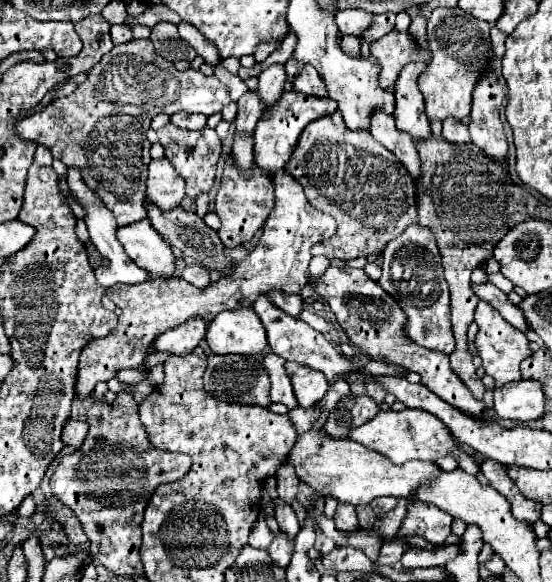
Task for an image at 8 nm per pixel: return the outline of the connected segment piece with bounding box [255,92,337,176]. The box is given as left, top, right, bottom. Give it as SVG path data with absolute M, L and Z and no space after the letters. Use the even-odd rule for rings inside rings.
M283 92L279 102L275 106L269 106L257 124L257 130L255 130L255 164L261 166L261 170L265 170L265 174L269 174L269 176L283 170L283 166L287 164L303 128L311 120L317 120L321 116L329 116L335 110L337 110L337 102L333 102L329 98L315 98L315 96L307 96L301 92Z

